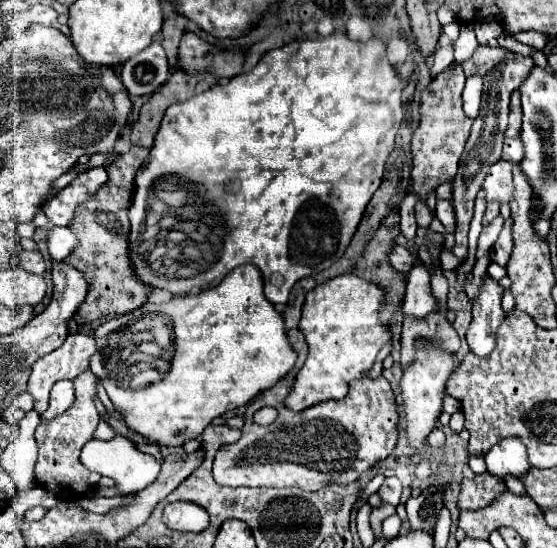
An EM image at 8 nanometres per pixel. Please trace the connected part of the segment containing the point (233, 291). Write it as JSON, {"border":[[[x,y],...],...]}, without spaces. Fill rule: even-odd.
{"border":[[[242,265],[230,271],[222,283],[214,289],[200,291],[198,295],[174,297],[170,303],[160,305],[144,305],[144,313],[164,313],[172,321],[174,329],[174,357],[172,357],[170,371],[164,379],[156,381],[143,389],[130,385],[132,373],[128,373],[126,359],[128,359],[128,345],[122,343],[116,335],[114,321],[126,321],[126,315],[118,319],[110,319],[94,329],[96,353],[90,361],[90,371],[102,379],[102,385],[114,405],[114,409],[124,417],[124,423],[130,431],[142,435],[150,445],[158,449],[164,447],[182,447],[190,439],[198,439],[202,431],[220,415],[230,409],[246,405],[254,399],[260,391],[266,391],[276,381],[280,381],[296,363],[296,353],[292,351],[286,331],[284,319],[264,299],[264,281],[260,279],[260,271],[252,265]]]}

